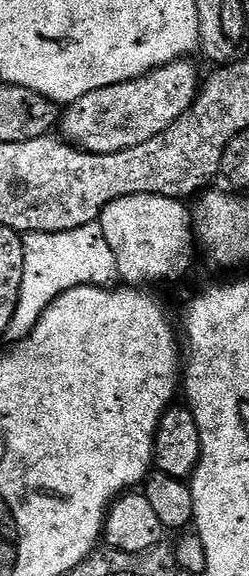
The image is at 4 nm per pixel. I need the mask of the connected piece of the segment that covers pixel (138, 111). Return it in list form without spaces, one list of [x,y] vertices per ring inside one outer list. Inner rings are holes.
[[[188,59],[172,61],[145,77],[82,95],[82,99],[71,102],[63,110],[58,126],[63,140],[86,153],[117,153],[138,147],[138,143],[146,143],[154,135],[162,135],[166,127],[173,125],[196,102],[202,77],[190,62]]]

